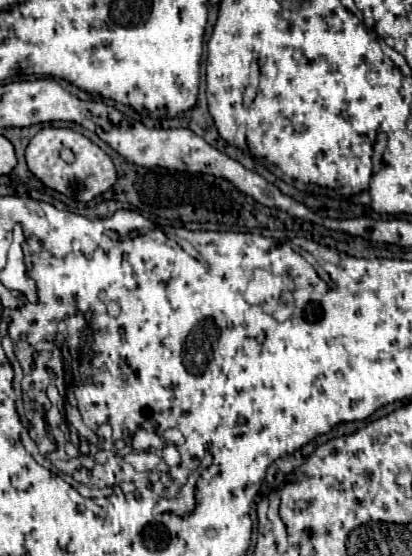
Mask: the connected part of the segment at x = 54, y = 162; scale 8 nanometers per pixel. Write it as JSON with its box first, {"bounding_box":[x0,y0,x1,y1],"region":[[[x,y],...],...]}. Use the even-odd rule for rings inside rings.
{"bounding_box":[25,126,117,202],"region":[[[45,126],[41,128],[29,142],[27,150],[25,150],[25,158],[27,158],[27,166],[29,170],[49,188],[73,198],[73,200],[81,200],[81,202],[89,202],[95,196],[103,194],[105,190],[109,190],[115,180],[117,180],[117,172],[113,166],[113,160],[91,140],[87,140],[83,134],[71,130],[71,128],[53,128],[53,126]],[[61,148],[71,148],[75,154],[75,162],[67,164],[61,160]]]}

